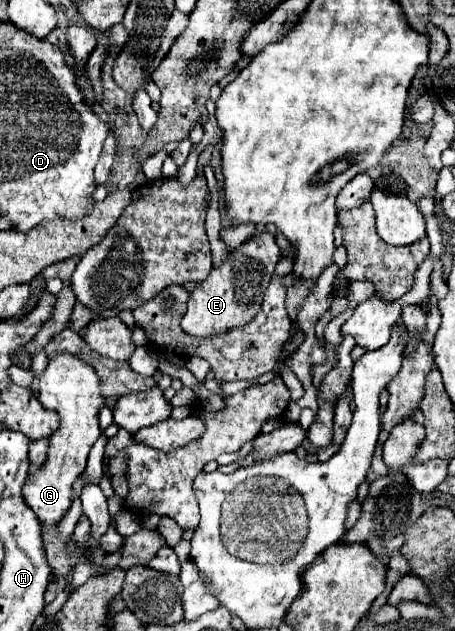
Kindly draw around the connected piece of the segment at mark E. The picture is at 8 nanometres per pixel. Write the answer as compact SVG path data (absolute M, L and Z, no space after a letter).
M267 231L239 245L237 253L231 253L221 267L211 269L209 277L195 287L187 303L187 313L181 319L181 329L193 337L217 337L235 327L247 325L263 303L265 289L271 281L279 257L281 249Z

